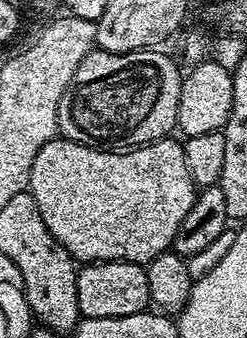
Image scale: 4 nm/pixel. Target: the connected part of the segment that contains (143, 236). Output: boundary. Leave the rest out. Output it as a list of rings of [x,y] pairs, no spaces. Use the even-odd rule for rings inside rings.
[[[55,137],[36,153],[28,190],[52,237],[56,237],[79,264],[128,261],[145,265],[162,251],[171,250],[176,233],[194,204],[196,184],[188,173],[182,143],[174,137],[126,150],[99,149],[65,137]]]

